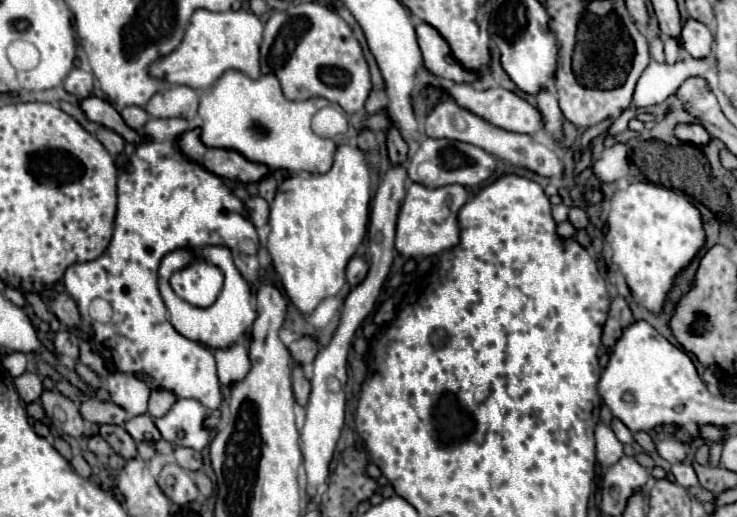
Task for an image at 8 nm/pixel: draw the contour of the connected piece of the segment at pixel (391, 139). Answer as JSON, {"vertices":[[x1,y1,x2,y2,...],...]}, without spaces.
{"vertices":[[391,125,387,129,387,149,389,149,389,155,391,155,393,163,405,163,409,149,407,149,405,139,401,137,401,133,395,125]]}

